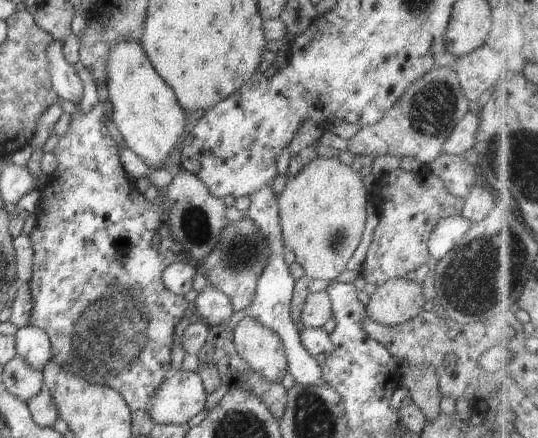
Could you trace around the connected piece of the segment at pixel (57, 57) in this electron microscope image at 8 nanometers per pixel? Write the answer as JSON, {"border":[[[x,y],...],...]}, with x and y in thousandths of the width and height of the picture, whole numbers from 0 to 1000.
{"border":[[[100,89],[91,100],[87,137],[91,137],[97,201],[113,233],[125,244],[147,240],[154,224],[154,187],[138,151],[121,139],[113,96]]]}

